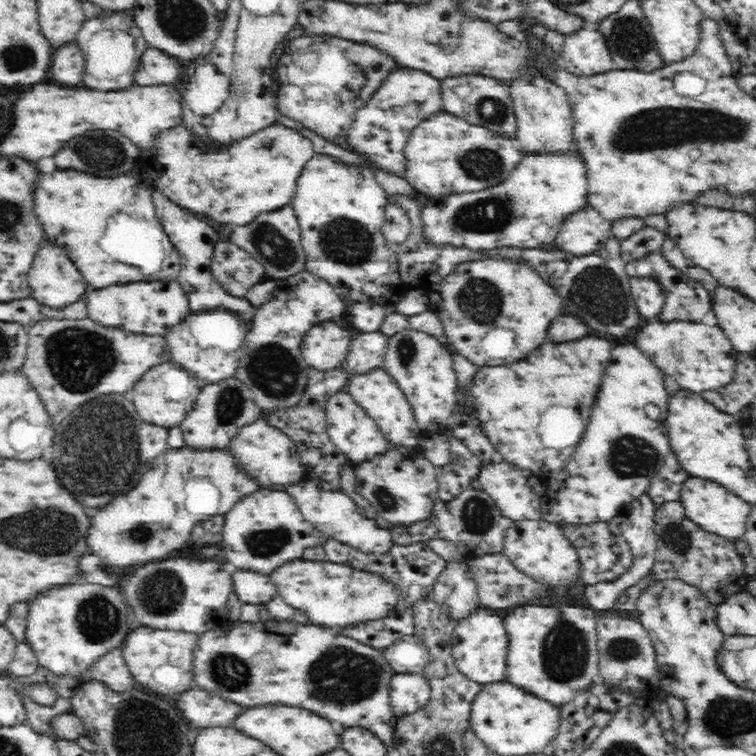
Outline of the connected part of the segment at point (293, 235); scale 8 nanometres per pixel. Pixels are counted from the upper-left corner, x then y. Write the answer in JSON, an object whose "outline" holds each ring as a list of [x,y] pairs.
{"outline":[[[288,206],[278,212],[262,214],[249,224],[236,225],[230,241],[257,260],[264,267],[268,279],[284,279],[286,276],[294,276],[307,270],[307,255],[302,248],[304,245],[302,245],[302,234],[300,234],[298,222],[294,210]]]}

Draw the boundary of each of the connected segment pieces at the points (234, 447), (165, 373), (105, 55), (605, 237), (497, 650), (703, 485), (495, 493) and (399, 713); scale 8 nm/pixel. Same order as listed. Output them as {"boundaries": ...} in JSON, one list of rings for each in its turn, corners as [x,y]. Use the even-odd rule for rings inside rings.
{"boundaries":[[[[264,420],[240,428],[239,433],[231,440],[230,449],[237,461],[246,467],[247,472],[270,490],[285,490],[286,486],[304,478],[304,468],[296,444],[284,432],[266,424]]],[[[174,362],[158,364],[146,371],[134,385],[130,398],[135,402],[138,414],[150,423],[171,428],[182,422],[199,395],[202,383],[187,371],[176,368]]],[[[98,28],[90,40],[81,45],[84,57],[84,84],[94,90],[118,90],[136,84],[134,74],[141,66],[142,52],[148,46],[140,46],[140,40],[122,28]]],[[[587,203],[562,221],[552,247],[570,255],[576,254],[578,258],[590,252],[596,253],[611,238],[611,222],[606,221],[599,210]]],[[[487,609],[482,610],[480,614],[476,612],[470,615],[468,618],[459,619],[459,624],[455,628],[455,634],[453,638],[453,658],[455,664],[460,672],[463,672],[470,680],[484,684],[497,683],[506,681],[506,660],[508,660],[509,651],[509,636],[504,624],[504,621],[500,616],[496,614],[488,614]]],[[[692,476],[684,483],[679,500],[684,504],[685,513],[690,520],[709,533],[733,543],[744,538],[746,522],[748,522],[748,516],[754,508],[752,504],[738,498],[738,495],[730,492],[721,484],[714,484],[714,481]]],[[[498,457],[484,463],[477,478],[483,489],[496,500],[502,516],[514,520],[540,520],[540,498],[528,485],[528,473]]],[[[420,673],[396,674],[391,680],[390,701],[395,719],[421,711],[430,702],[431,686]]]]}

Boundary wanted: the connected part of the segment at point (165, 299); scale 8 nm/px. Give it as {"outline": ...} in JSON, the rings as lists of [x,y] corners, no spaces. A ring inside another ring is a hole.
{"outline":[[[177,280],[166,284],[164,282],[118,284],[102,290],[90,290],[85,296],[83,299],[85,315],[92,320],[106,326],[118,326],[130,332],[146,335],[168,336],[166,330],[170,330],[193,313],[186,290]]]}

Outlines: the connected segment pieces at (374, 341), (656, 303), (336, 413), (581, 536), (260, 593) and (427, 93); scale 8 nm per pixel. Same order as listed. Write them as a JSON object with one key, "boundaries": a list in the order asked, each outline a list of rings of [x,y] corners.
{"boundaries":[[[[381,330],[369,332],[355,336],[354,344],[350,345],[348,358],[343,366],[343,370],[348,370],[349,374],[364,374],[372,368],[380,368],[388,350],[390,336]]],[[[649,276],[631,277],[630,283],[632,284],[632,297],[638,305],[641,316],[644,320],[656,318],[666,304],[668,294],[670,294],[668,289]]],[[[346,389],[330,396],[326,403],[325,414],[328,434],[330,434],[332,442],[354,464],[362,460],[368,460],[368,458],[372,458],[376,454],[384,454],[393,447],[391,442],[386,440],[385,436],[382,436],[378,424],[374,424],[376,421],[368,416],[365,408],[357,400],[354,400],[354,396]]],[[[592,522],[592,524],[578,524],[578,526],[576,524],[564,524],[560,528],[575,546],[578,555],[578,567],[580,567],[580,577],[588,585],[614,580],[632,565],[630,545],[626,544],[624,536],[614,535],[610,532],[606,522]]],[[[231,567],[233,590],[244,604],[262,605],[262,602],[278,596],[277,585],[270,580],[270,575]]],[[[396,70],[390,74],[378,92],[356,112],[356,120],[348,132],[348,142],[357,152],[365,152],[381,170],[405,178],[404,151],[414,128],[442,113],[442,80],[436,80],[422,70]]]]}

